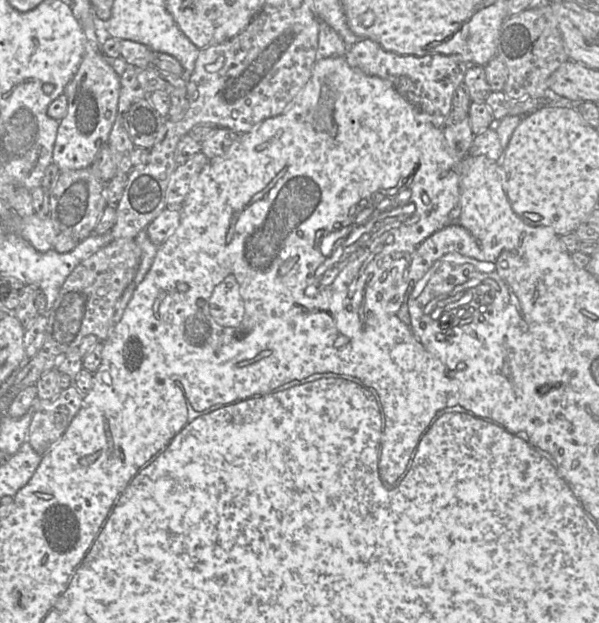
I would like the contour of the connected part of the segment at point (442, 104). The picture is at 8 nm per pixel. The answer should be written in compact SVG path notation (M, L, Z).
M360 39L357 43L353 44L352 46L348 46L345 58L351 67L361 71L362 73L370 75L370 76L376 76L376 77L389 81L402 97L404 97L407 101L409 101L411 104L416 106L419 110L421 110L435 126L440 127L440 128L443 127L447 116L449 115L449 113L452 110L453 95L454 95L456 89L461 84L464 83L464 78L465 78L467 69L469 68L469 66L476 66L475 64L468 64L459 55L427 54L424 56L415 56L415 55L397 54L395 52L391 52L391 51L384 49L379 43L377 43L371 39Z

